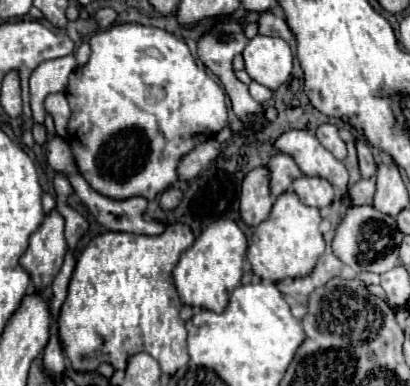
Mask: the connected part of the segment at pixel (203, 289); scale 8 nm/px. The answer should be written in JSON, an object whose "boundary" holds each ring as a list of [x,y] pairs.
{"boundary":[[[234,220],[212,222],[200,238],[188,248],[174,268],[174,284],[182,304],[200,306],[214,312],[222,312],[232,290],[242,278],[242,258],[246,254],[246,236]]]}

